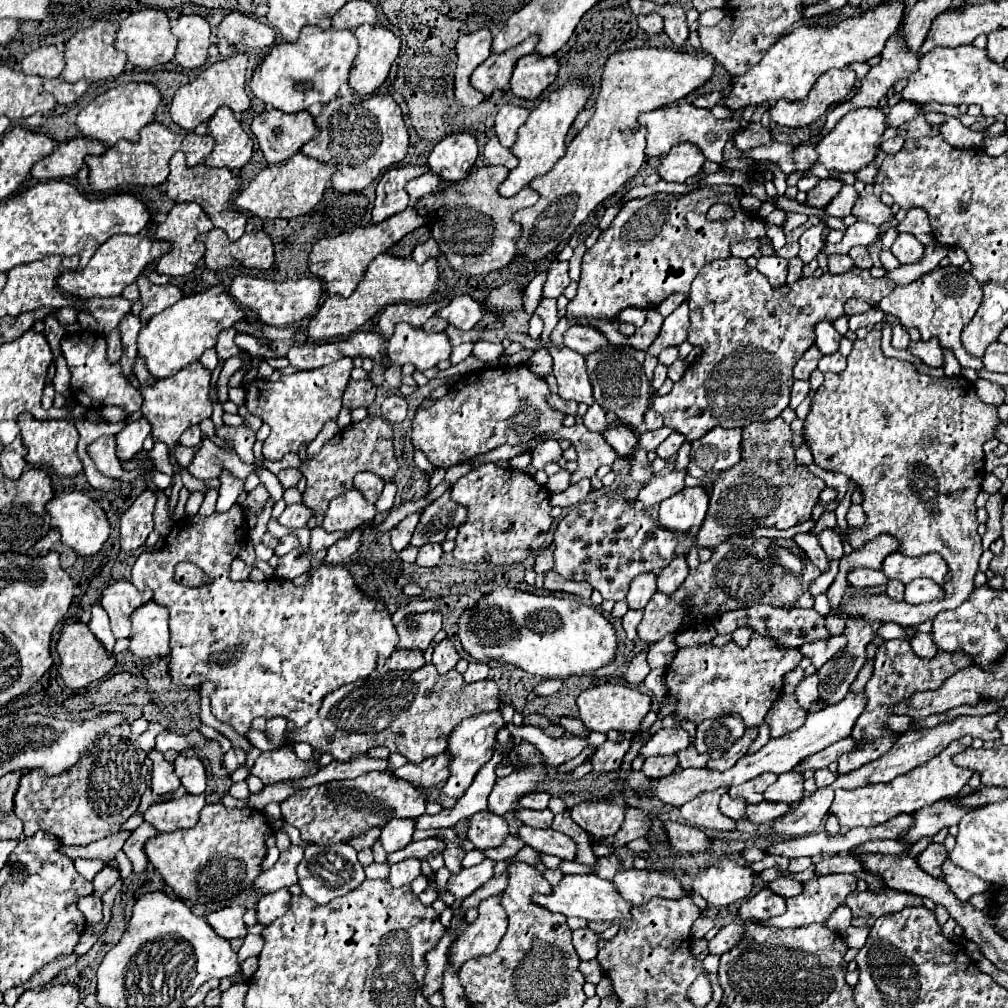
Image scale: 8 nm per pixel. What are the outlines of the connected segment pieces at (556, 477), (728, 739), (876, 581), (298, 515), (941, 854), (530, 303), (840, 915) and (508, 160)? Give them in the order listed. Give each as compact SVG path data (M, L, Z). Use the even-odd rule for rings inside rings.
M561 469L561 471L549 477L546 488L550 491L550 494L554 495L567 489L571 485L570 475L571 474L568 471Z
M724 715L716 719L704 719L696 725L694 747L700 753L710 753L712 759L728 751L742 735L746 727L740 715Z
M852 569L848 573L848 583L852 587L860 587L860 589L866 589L866 587L878 587L878 585L886 585L888 577L882 573L882 571L874 571L874 569Z
M294 503L284 509L284 513L278 517L278 521L284 527L298 529L298 527L306 527L310 517L312 517L312 511L308 511L308 507L304 507L304 503Z
M930 843L928 849L922 855L918 855L918 863L928 875L940 877L942 875L940 867L942 867L946 857L948 857L948 851L946 851L946 847L942 843Z
M538 273L530 283L528 287L524 289L524 295L522 295L522 301L524 301L524 313L532 315L538 307L538 303L542 301L542 285L546 281L546 273Z
M840 906L834 910L826 926L835 933L844 933L851 925L852 913L849 907Z
M492 137L484 147L484 161L486 165L502 165L506 169L514 169L518 165L518 159L510 153L510 149L502 147L496 137Z

